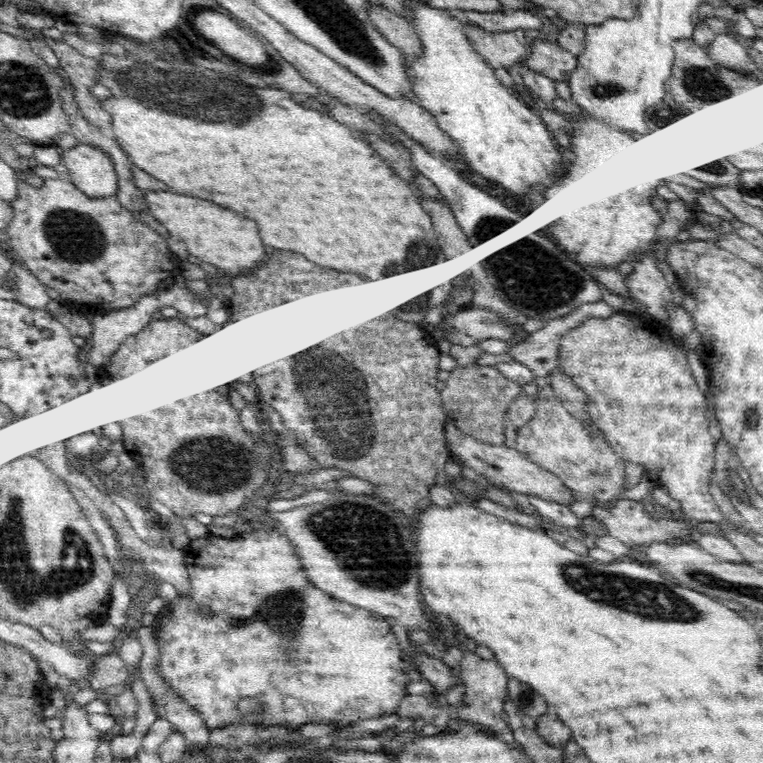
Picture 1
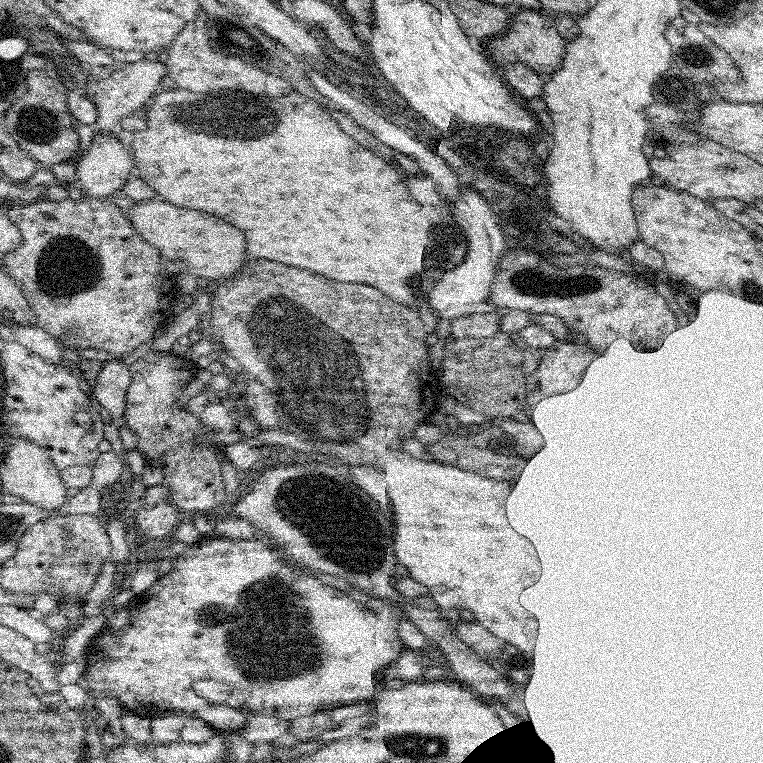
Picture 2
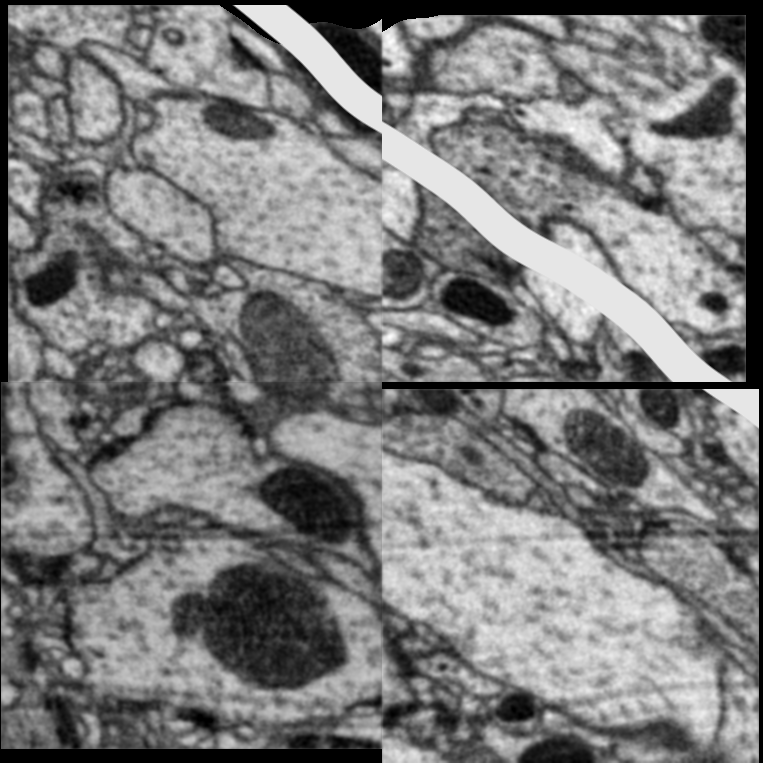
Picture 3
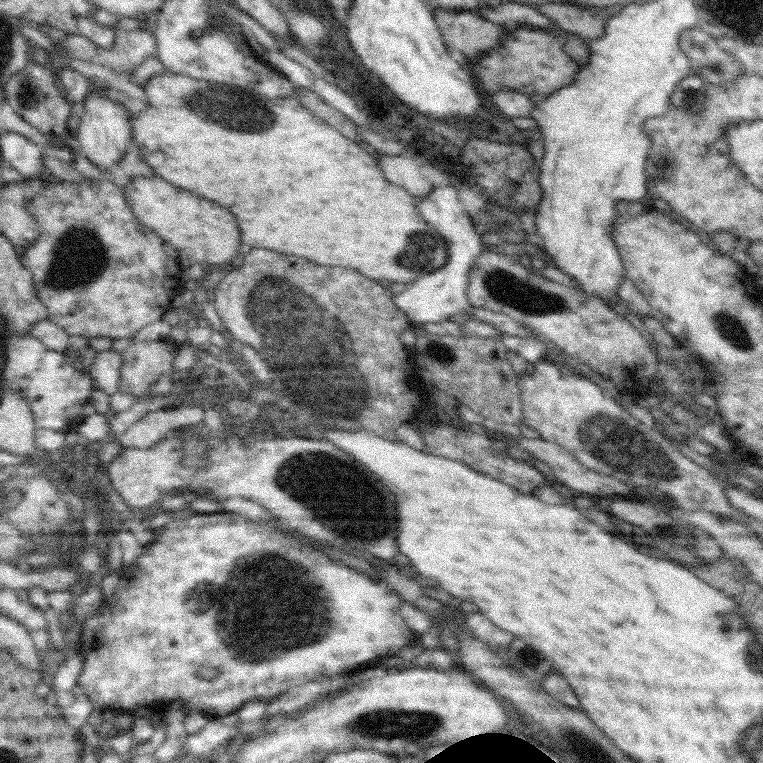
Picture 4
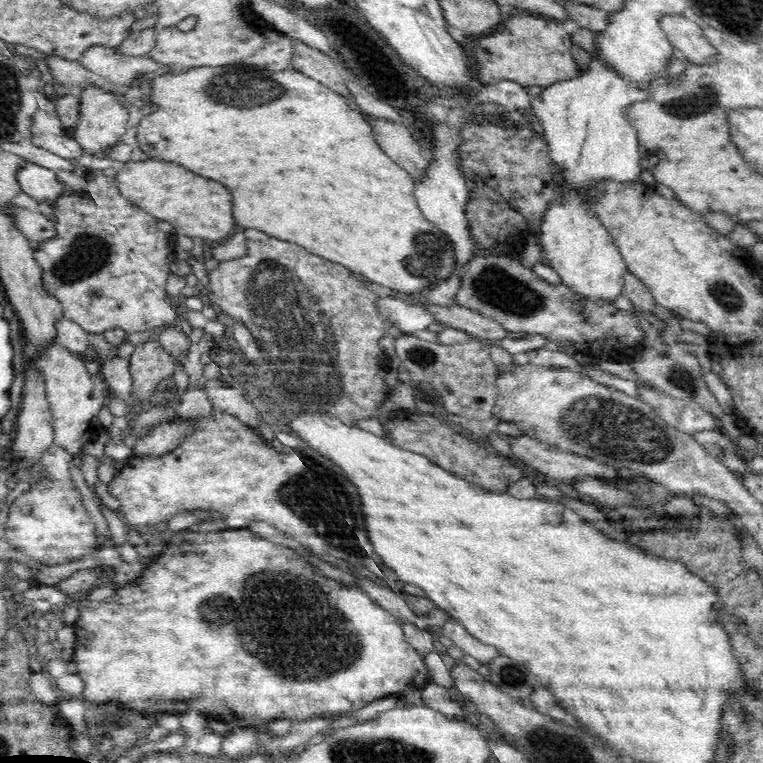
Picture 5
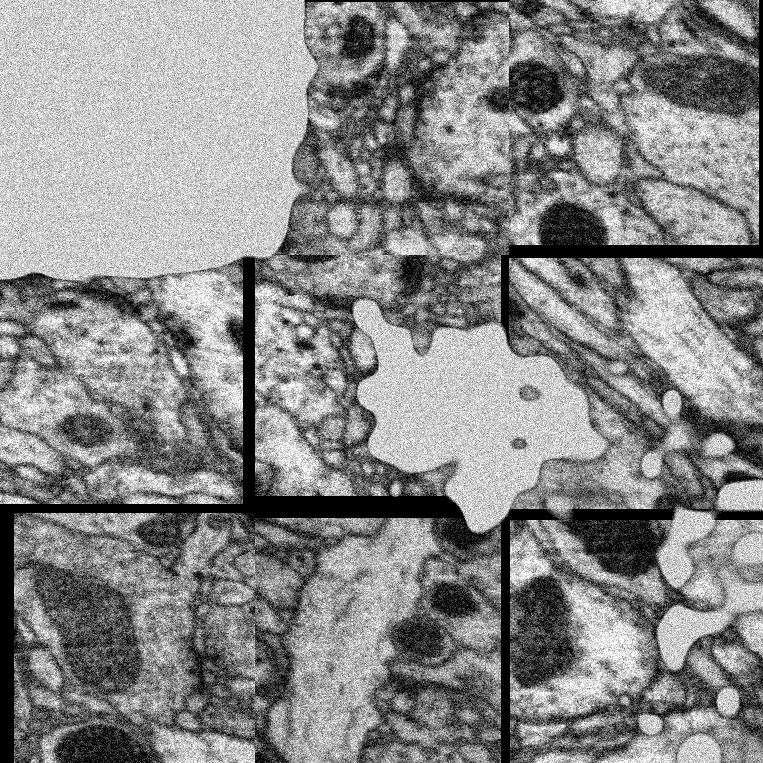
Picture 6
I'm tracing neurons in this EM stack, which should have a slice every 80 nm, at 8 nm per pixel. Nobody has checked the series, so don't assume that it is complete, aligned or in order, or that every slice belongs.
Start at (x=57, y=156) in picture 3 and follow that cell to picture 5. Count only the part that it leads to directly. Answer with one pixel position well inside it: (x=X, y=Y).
(x=37, y=155)

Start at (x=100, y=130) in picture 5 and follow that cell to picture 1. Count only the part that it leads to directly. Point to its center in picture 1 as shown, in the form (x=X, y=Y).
(x=91, y=169)

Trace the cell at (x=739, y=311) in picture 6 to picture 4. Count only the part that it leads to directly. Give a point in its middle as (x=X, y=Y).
(x=464, y=30)

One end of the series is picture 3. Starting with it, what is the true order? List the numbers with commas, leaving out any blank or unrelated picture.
3, 5, 4, 2, 6, 1

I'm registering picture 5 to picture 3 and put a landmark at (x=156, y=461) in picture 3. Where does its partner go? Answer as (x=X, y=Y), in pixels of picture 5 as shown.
(x=173, y=465)

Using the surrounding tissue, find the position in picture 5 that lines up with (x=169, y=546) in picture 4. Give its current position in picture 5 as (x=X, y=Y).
(x=185, y=560)

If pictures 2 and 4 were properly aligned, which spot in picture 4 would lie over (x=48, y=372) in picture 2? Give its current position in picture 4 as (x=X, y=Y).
(x=46, y=351)

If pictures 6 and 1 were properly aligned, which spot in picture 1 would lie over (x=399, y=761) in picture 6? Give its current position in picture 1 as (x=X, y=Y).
(x=691, y=254)

